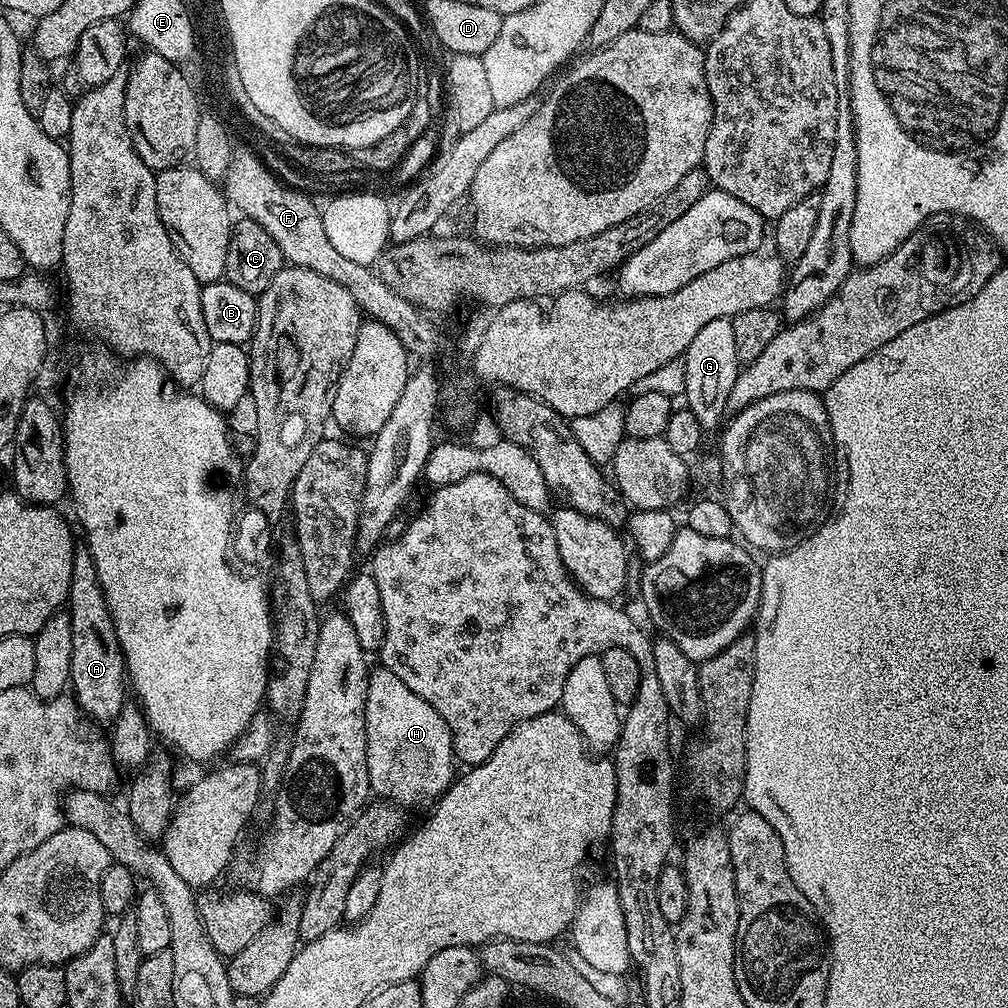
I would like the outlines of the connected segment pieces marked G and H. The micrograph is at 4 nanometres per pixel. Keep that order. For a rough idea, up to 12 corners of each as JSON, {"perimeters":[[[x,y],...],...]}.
{"perimeters":[[[731,319],[684,351],[683,399],[712,434],[742,367]],[[369,671],[368,786],[401,809],[452,784],[450,726]]]}

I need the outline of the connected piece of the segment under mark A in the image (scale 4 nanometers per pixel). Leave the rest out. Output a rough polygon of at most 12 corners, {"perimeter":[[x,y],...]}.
{"perimeter":[[84,546],[66,611],[70,684],[85,717],[115,721],[124,655]]}

